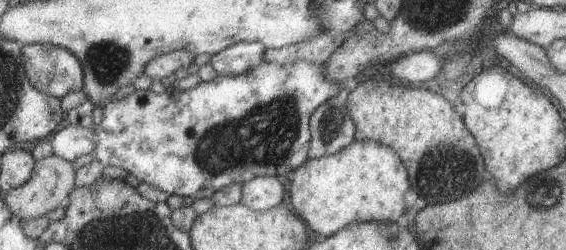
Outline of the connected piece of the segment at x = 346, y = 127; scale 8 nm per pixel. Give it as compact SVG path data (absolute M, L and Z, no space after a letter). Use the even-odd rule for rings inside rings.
M343 86L337 96L314 109L310 118L309 159L331 156L355 141L356 126L347 108L351 91Z

